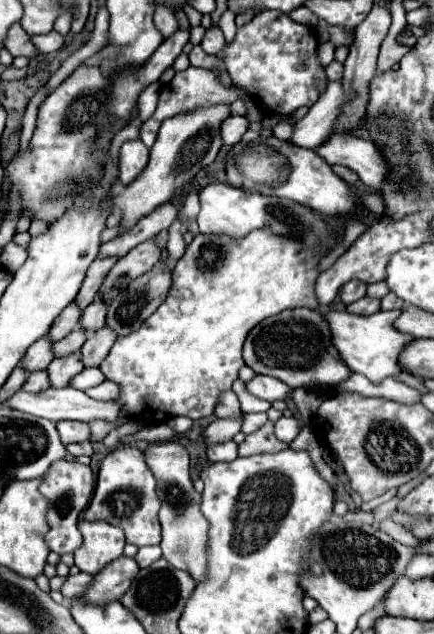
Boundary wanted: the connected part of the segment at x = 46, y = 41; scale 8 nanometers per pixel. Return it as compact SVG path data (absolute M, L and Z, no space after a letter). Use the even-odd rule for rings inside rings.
M50 31L50 33L46 33L46 35L34 35L34 37L30 37L32 39L32 43L34 43L34 47L38 47L38 51L40 53L52 53L52 51L58 51L62 45L64 45L64 37L60 35L60 33L56 33L56 31Z

